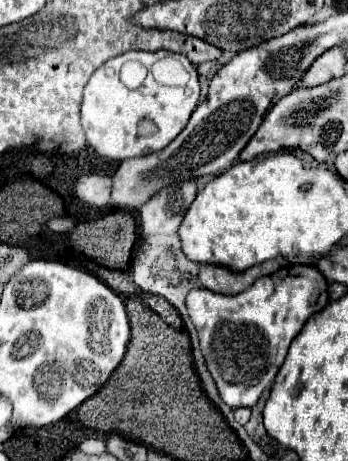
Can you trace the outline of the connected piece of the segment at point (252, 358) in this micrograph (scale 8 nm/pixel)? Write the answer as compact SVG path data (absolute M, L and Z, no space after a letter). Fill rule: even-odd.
M293 264L283 268L283 272L261 276L247 290L235 296L217 294L207 288L193 288L187 294L187 312L199 332L201 354L205 358L207 370L213 376L223 402L231 408L257 404L261 394L267 388L271 388L271 384L275 382L275 376L287 356L287 350L293 338L301 332L305 322L313 314L321 312L327 304L329 304L327 280L315 266L307 266L307 264Z

